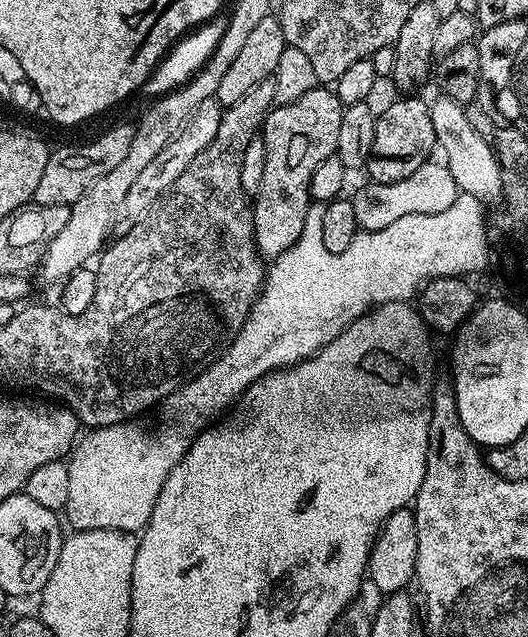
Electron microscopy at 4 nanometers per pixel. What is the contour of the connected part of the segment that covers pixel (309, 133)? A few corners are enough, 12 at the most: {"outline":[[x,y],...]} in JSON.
{"outline":[[329,87],[265,116],[252,198],[257,252],[303,235],[309,184],[336,154],[343,106]]}

